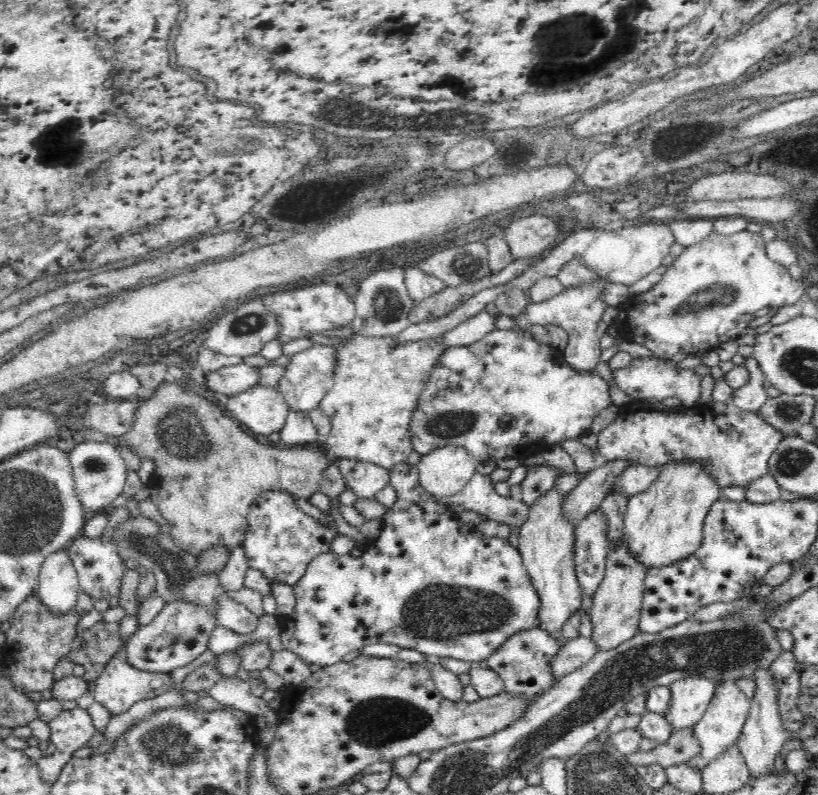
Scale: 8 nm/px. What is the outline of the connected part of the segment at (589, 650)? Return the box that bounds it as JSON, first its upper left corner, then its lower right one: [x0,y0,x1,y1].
[550,635,598,680]

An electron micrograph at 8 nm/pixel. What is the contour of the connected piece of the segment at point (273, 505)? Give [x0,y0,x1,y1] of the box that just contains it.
[242,491,338,586]

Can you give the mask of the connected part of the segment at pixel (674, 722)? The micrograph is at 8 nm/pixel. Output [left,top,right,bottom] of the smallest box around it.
[664,675,718,732]

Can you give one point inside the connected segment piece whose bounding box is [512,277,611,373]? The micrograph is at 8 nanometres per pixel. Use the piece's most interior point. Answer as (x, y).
(577, 310)

